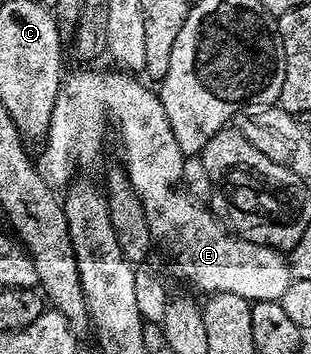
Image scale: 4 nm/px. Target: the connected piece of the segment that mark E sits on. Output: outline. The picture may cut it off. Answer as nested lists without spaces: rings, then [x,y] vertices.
[[[75,71],[64,78],[55,104],[53,115],[42,144],[43,152],[37,155],[37,166],[41,177],[52,189],[63,189],[72,182],[75,162],[87,167],[99,159],[103,151],[103,138],[107,135],[107,119],[119,130],[119,139],[123,142],[122,166],[127,172],[127,180],[133,185],[137,197],[143,206],[143,212],[149,223],[151,238],[179,266],[179,271],[199,291],[207,291],[208,296],[217,293],[237,293],[237,297],[250,299],[252,303],[261,301],[279,301],[293,281],[291,266],[280,252],[253,241],[245,241],[238,235],[232,235],[204,204],[196,202],[181,186],[183,183],[183,151],[173,137],[169,117],[165,117],[165,107],[161,105],[158,94],[146,87],[146,82],[138,83],[138,78],[111,71]]]

